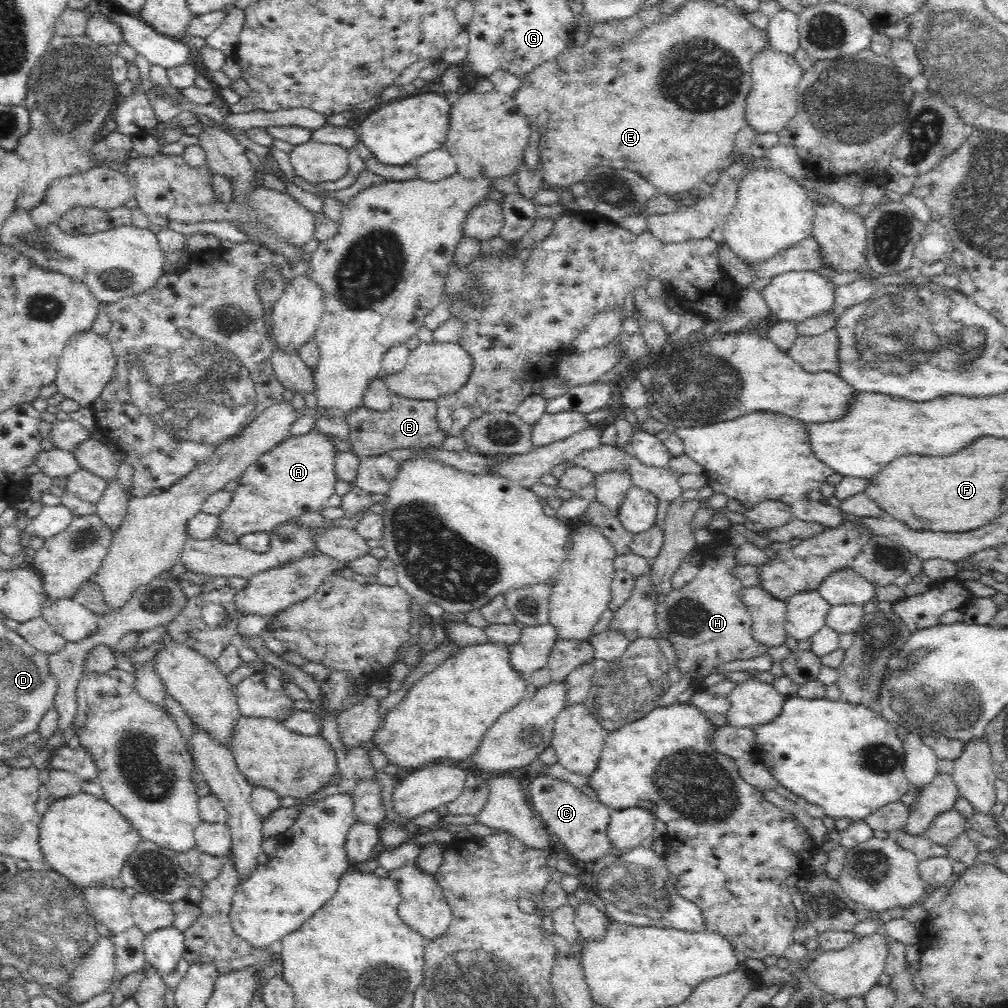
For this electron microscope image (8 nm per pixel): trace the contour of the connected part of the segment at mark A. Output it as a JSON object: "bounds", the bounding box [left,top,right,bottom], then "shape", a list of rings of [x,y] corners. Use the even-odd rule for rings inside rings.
{"bounds":[215,427,338,543],"shape":[[[316,427],[304,436],[293,436],[278,444],[240,476],[239,486],[233,493],[228,508],[220,514],[221,528],[215,537],[228,543],[238,543],[238,538],[244,534],[269,532],[281,523],[298,519],[304,512],[320,511],[327,506],[328,499],[336,492],[334,486],[336,486],[338,477],[335,470],[335,459],[338,454],[330,436],[322,434]]]}

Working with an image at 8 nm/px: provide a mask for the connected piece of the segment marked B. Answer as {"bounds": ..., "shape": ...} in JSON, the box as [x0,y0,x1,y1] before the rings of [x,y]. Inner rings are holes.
{"bounds":[346,394,446,458],"shape":[[[391,394],[390,410],[374,411],[360,407],[346,416],[350,429],[348,443],[358,458],[386,455],[390,450],[441,447],[446,438],[438,425],[438,408],[434,400],[415,400]]]}

